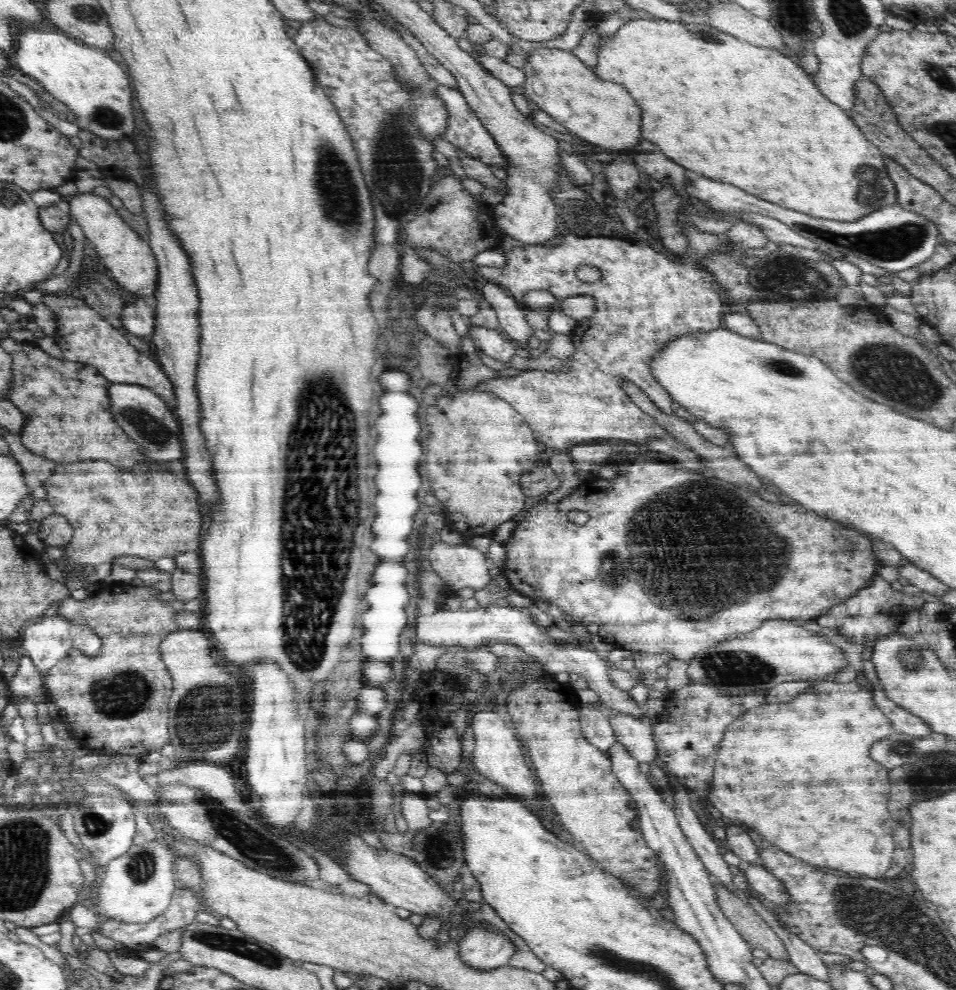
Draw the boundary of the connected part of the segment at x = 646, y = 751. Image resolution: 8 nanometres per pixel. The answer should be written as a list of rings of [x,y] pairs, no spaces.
[[[614,713],[608,717],[617,742],[625,746],[639,762],[653,765],[658,752],[653,738],[652,719],[634,718],[622,713]]]

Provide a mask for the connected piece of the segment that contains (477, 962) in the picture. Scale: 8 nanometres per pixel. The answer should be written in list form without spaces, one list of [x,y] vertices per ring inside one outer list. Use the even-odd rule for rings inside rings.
[[[493,926],[468,930],[464,938],[458,940],[458,956],[467,968],[500,969],[508,965],[515,948],[509,939]]]

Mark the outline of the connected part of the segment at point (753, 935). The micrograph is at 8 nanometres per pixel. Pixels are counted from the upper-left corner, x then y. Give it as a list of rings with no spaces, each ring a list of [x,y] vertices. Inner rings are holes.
[[[714,881],[713,885],[719,907],[742,939],[751,947],[765,950],[769,957],[779,961],[788,961],[788,950],[773,931],[773,927],[748,902],[741,900],[722,883]]]

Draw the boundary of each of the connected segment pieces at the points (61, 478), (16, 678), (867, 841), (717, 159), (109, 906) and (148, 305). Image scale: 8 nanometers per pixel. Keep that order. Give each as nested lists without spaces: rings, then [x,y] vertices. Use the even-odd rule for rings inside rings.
[[[86,459],[83,462],[58,464],[50,478],[43,482],[47,490],[46,500],[56,513],[67,518],[75,532],[64,550],[64,555],[70,560],[84,566],[112,563],[117,556],[126,555],[154,561],[198,550],[198,544],[202,542],[202,513],[195,488],[184,480],[174,478],[168,470],[154,472],[148,466],[136,466],[130,470],[105,459]]]
[[[28,655],[17,659],[18,668],[9,680],[9,689],[12,696],[26,697],[34,702],[45,700],[42,677],[39,675],[33,660]]]
[[[833,677],[822,682],[813,682],[806,694],[798,696],[796,700],[792,700],[788,704],[783,701],[776,704],[768,703],[768,706],[764,704],[764,706],[751,707],[734,722],[730,722],[726,726],[726,732],[722,736],[721,746],[715,759],[712,788],[703,790],[703,792],[710,803],[714,805],[714,808],[722,813],[727,822],[741,824],[745,829],[757,831],[766,841],[770,841],[779,849],[791,854],[792,857],[799,858],[800,861],[810,866],[815,868],[826,867],[868,878],[882,878],[890,869],[893,863],[894,850],[896,850],[893,838],[894,821],[891,819],[890,802],[888,802],[891,788],[889,769],[882,766],[876,759],[870,758],[869,750],[876,742],[889,738],[894,732],[888,715],[876,706],[873,694],[870,694],[868,690],[862,690],[860,684],[856,684],[856,682],[838,684],[833,681]],[[794,758],[798,758],[798,766],[792,764]]]
[[[643,15],[636,16],[619,28],[612,38],[600,40],[597,52],[598,63],[592,67],[593,73],[601,80],[622,84],[632,98],[642,108],[642,136],[644,140],[650,140],[656,144],[668,158],[674,158],[674,162],[682,162],[688,170],[700,172],[712,180],[720,180],[732,186],[742,188],[748,194],[762,196],[762,199],[780,206],[806,212],[816,218],[826,220],[838,220],[840,222],[854,222],[871,212],[882,210],[897,202],[897,190],[885,167],[885,160],[881,150],[869,141],[863,132],[856,127],[853,119],[847,111],[843,111],[837,104],[830,102],[813,81],[812,75],[804,68],[794,63],[790,57],[783,55],[777,49],[758,48],[741,39],[734,38],[732,34],[714,28],[710,24],[685,23],[684,21],[667,21],[664,19],[648,20]]]
[[[161,839],[132,845],[128,852],[111,861],[103,872],[98,912],[126,924],[153,921],[169,907],[179,887],[175,876],[176,862],[174,853],[170,852],[170,847]]]
[[[138,298],[127,302],[122,308],[120,322],[130,336],[150,337],[155,330],[155,307],[151,301]]]

